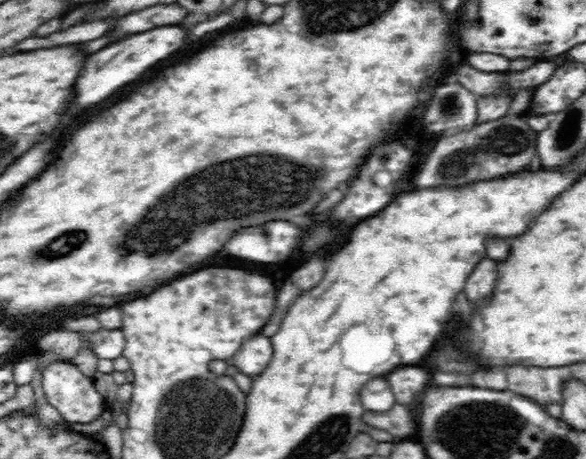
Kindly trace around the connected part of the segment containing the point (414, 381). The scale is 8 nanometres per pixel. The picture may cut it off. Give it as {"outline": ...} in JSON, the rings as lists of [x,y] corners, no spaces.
{"outline":[[[402,367],[388,375],[388,383],[396,395],[396,401],[402,405],[410,405],[414,395],[424,389],[428,375],[420,367]]]}

